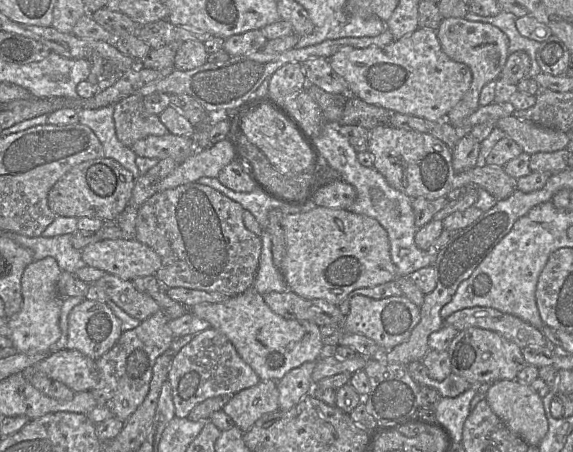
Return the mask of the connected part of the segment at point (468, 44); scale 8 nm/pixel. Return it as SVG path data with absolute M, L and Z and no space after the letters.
M443 18L436 30L442 51L453 61L467 65L472 72L472 82L462 99L449 111L446 120L458 130L463 129L463 121L473 114L479 105L482 88L490 81L501 77L509 55L509 39L498 27L465 18Z

